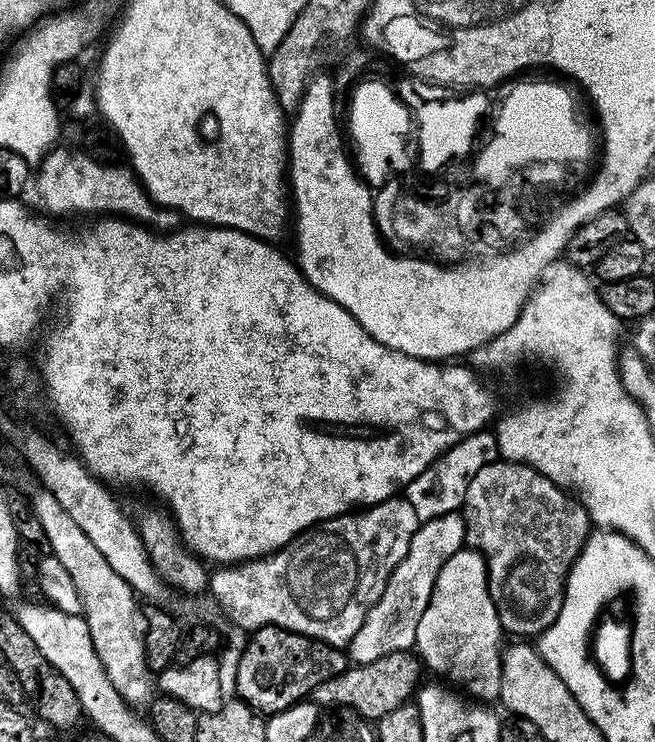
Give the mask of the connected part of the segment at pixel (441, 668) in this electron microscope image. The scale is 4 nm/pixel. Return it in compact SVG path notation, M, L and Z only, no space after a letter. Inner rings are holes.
M449 566L440 569L435 577L434 590L426 596L428 605L421 610L420 617L416 620L416 630L414 626L415 655L422 664L424 659L424 664L430 671L445 676L440 678L453 680L448 682L465 693L468 691L473 701L499 701L504 669L502 649L506 639L504 640L504 628L496 617L497 606L488 589L487 568Z

